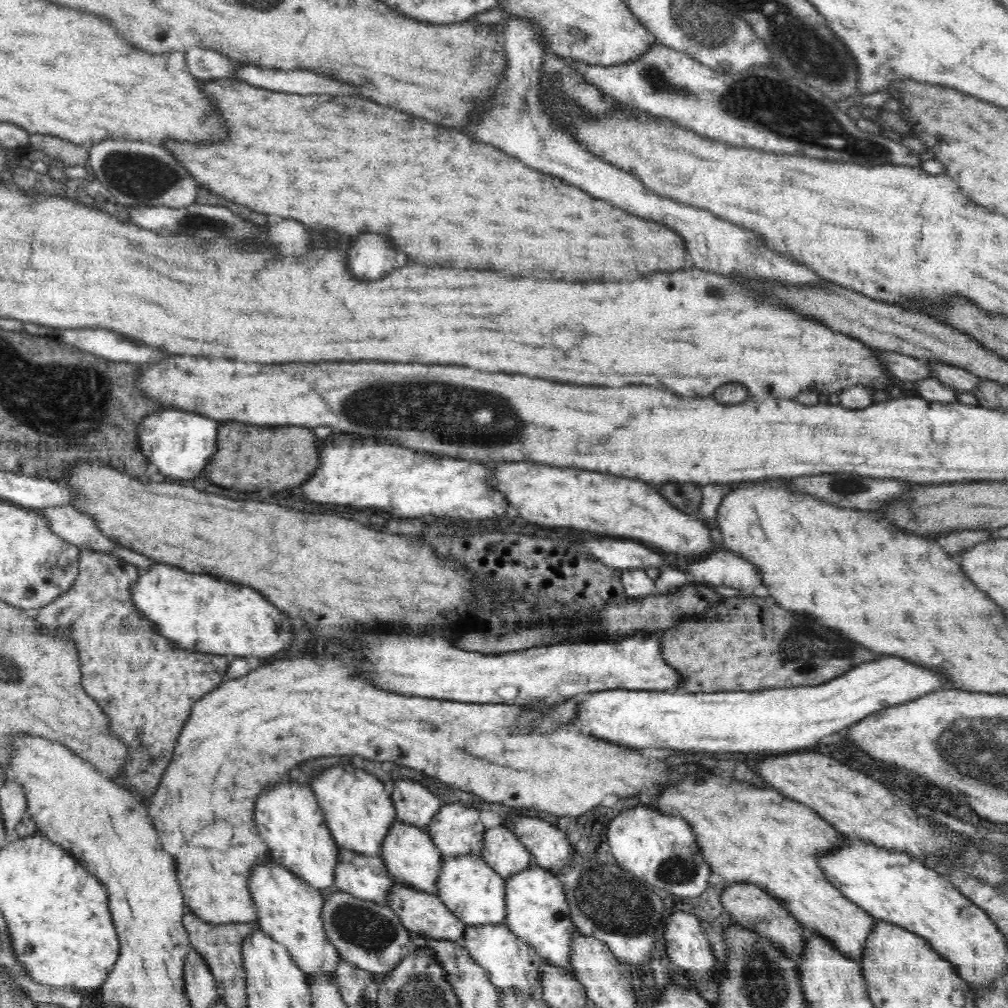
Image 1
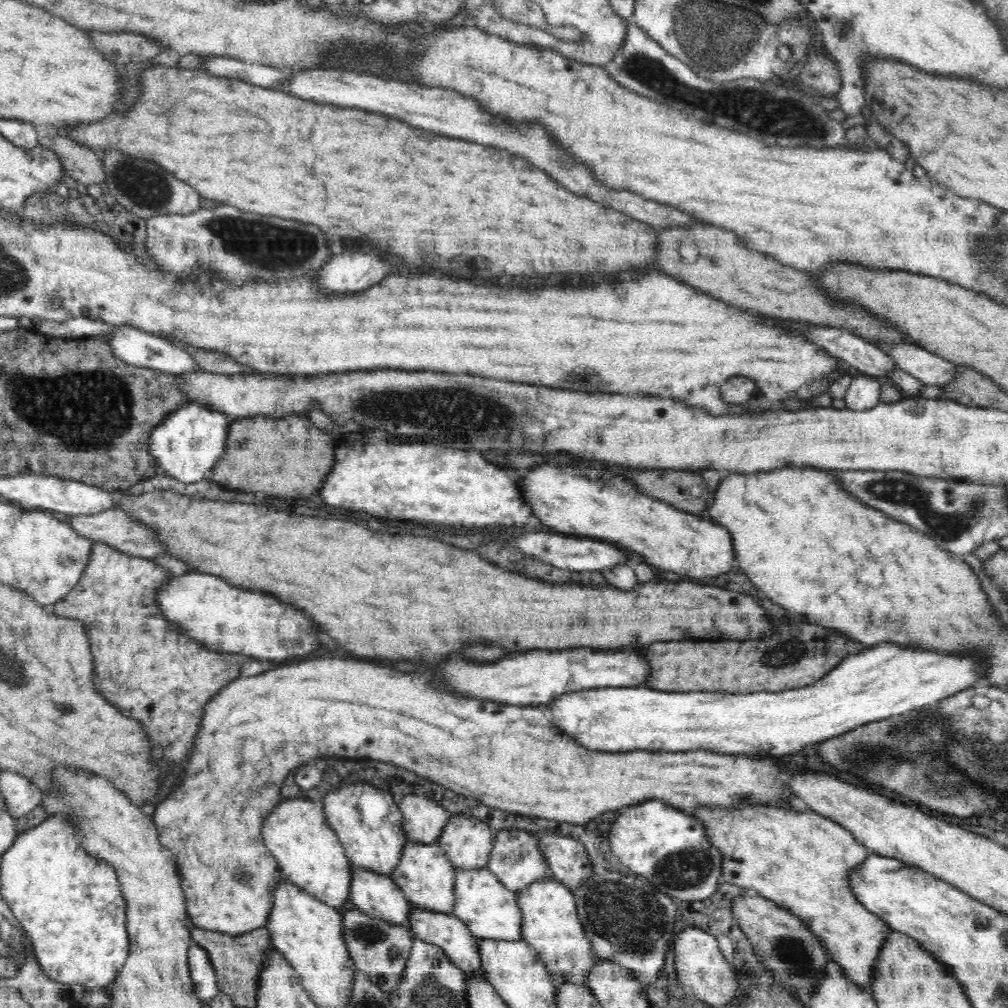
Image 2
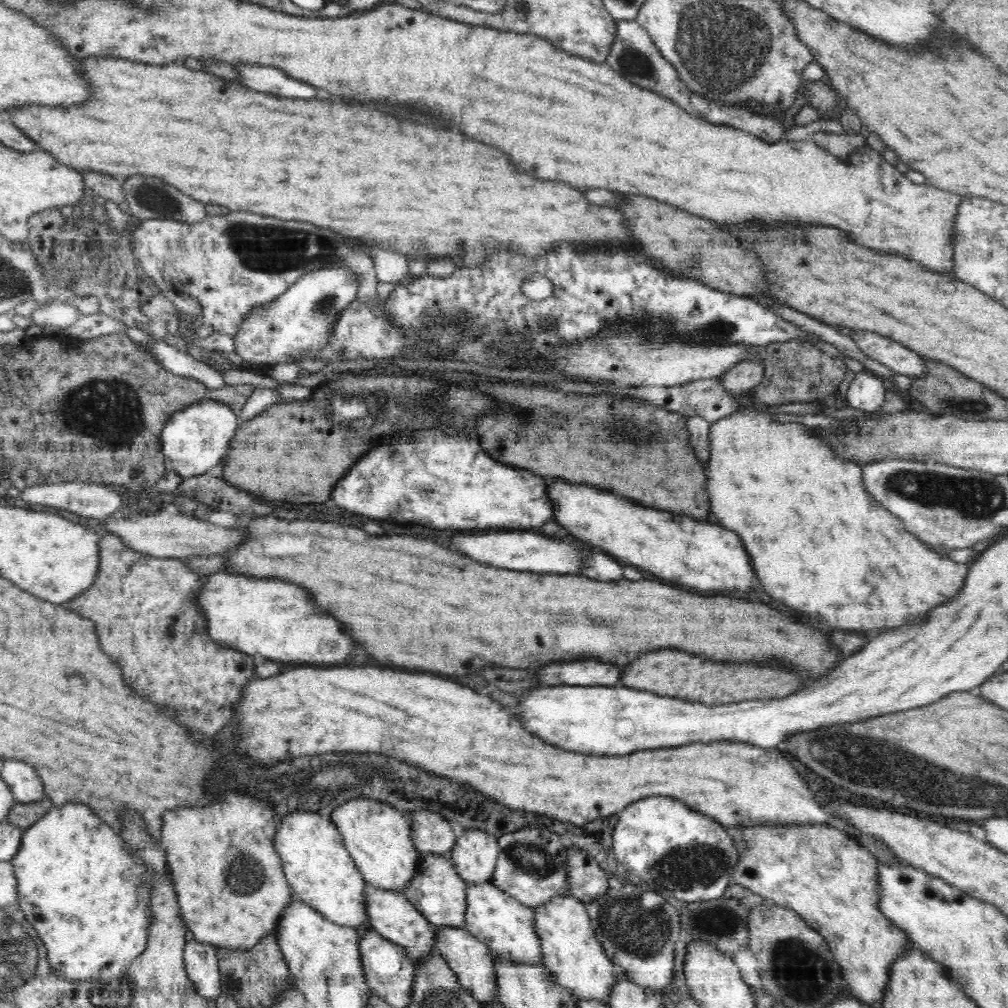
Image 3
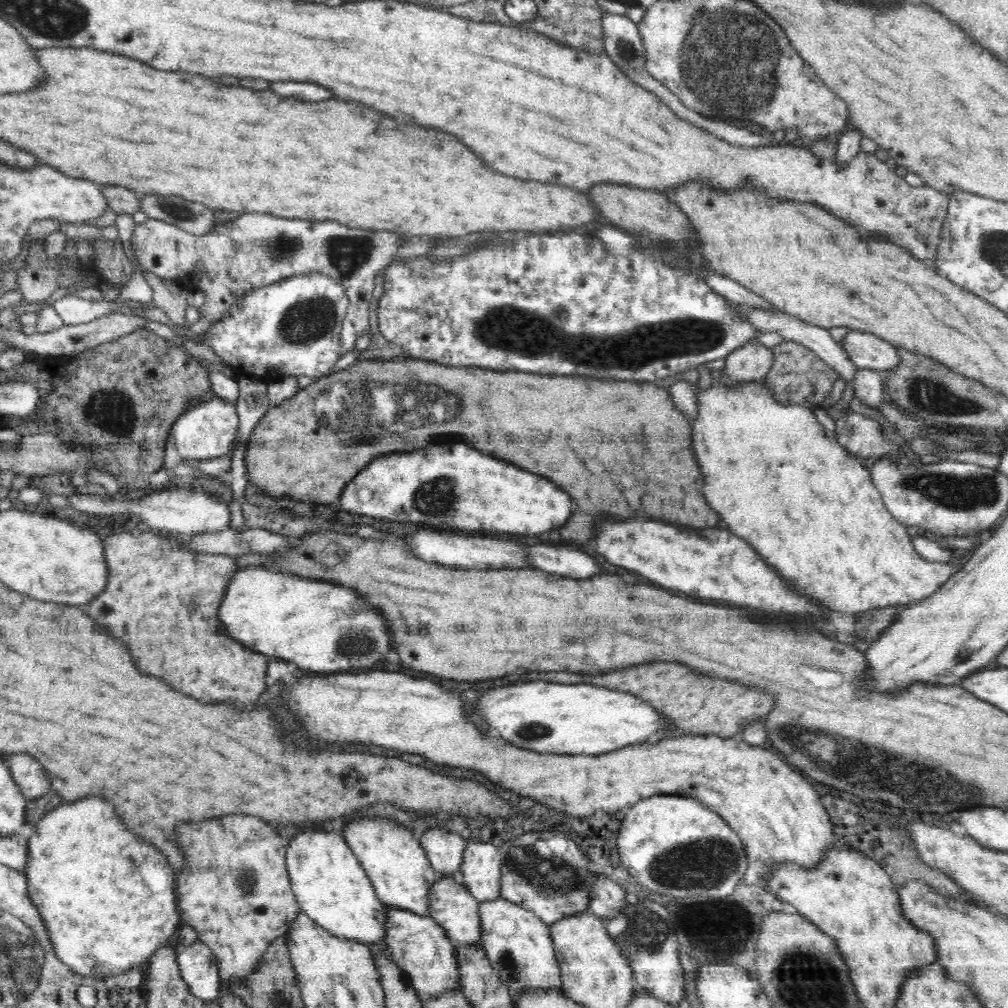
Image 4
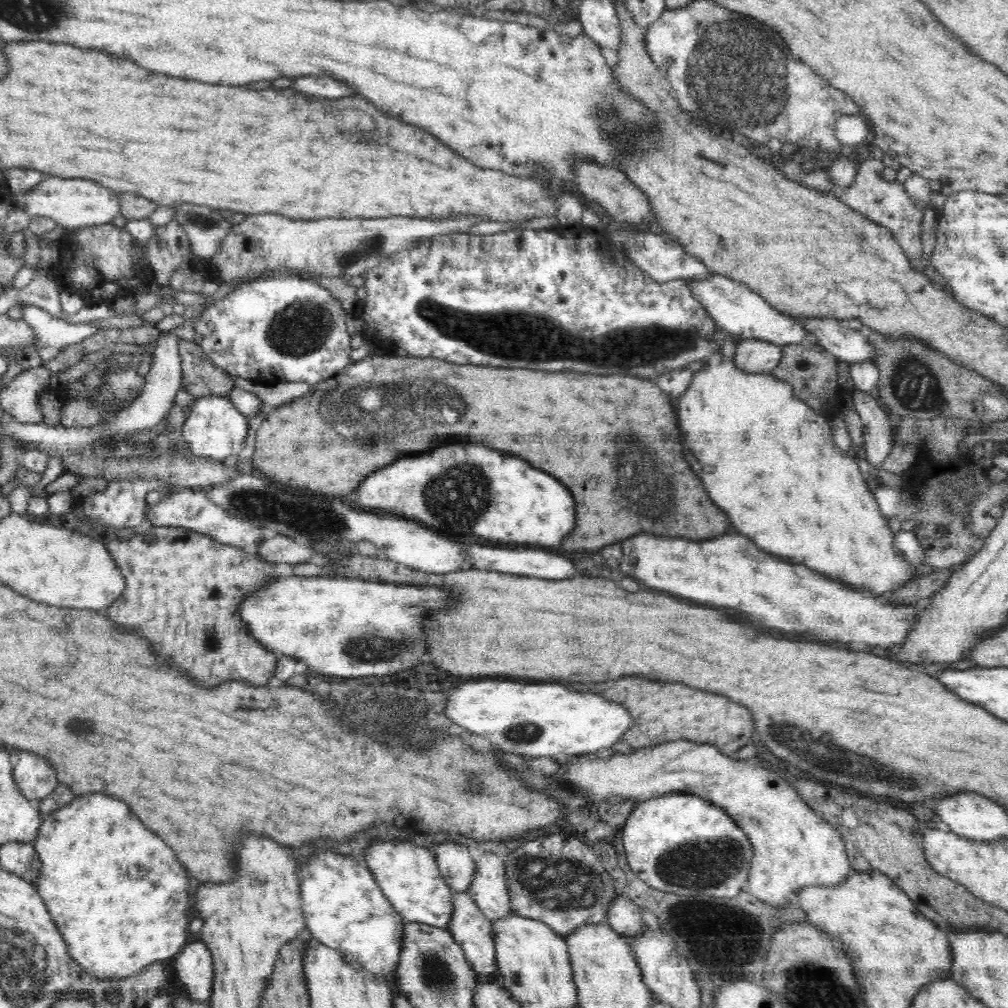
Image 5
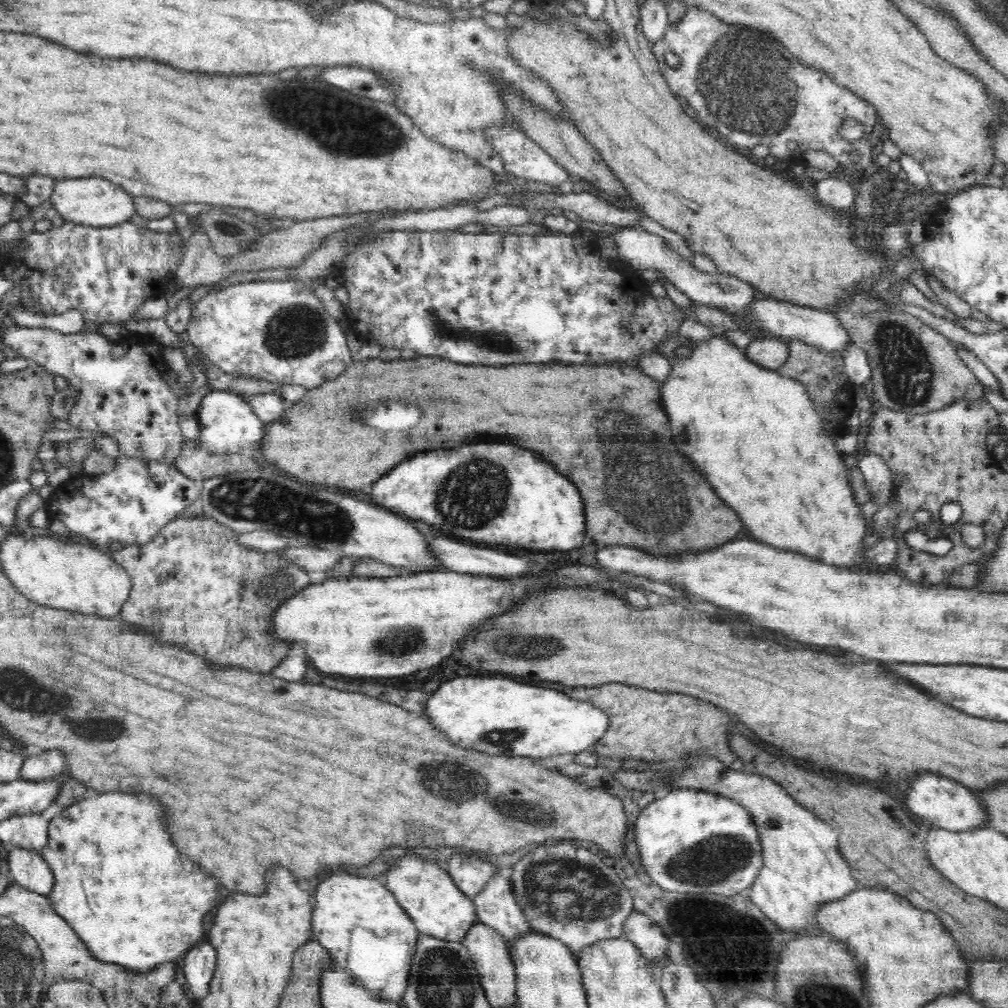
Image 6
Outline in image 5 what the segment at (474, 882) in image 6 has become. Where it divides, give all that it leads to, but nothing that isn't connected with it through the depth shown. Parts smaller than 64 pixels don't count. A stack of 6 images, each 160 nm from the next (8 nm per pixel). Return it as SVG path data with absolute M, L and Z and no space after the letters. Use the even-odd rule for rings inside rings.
M440 844L434 848L434 858L444 882L454 892L467 892L476 870L475 858L460 844Z

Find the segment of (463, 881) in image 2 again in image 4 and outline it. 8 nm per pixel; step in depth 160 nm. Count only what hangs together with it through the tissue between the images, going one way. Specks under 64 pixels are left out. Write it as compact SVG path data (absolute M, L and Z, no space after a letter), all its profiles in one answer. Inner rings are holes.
M502 898L480 903L478 912L483 932L480 944L504 986L512 992L524 988L561 988L562 971L554 956L548 924L534 912Z

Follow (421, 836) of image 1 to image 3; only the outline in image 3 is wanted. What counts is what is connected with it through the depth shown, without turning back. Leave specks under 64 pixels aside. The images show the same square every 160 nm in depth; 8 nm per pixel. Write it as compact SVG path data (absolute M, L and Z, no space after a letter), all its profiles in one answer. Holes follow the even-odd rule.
M434 852L422 853L416 868L414 880L406 886L405 898L416 908L422 916L435 926L453 926L465 928L467 908L467 884L456 872L450 858Z

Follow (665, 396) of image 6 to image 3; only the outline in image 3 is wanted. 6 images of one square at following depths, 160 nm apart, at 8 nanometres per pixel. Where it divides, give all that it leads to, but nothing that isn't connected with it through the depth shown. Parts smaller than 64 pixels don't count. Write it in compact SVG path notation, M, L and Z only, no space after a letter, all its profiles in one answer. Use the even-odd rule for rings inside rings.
M754 406L742 407L732 414L730 418L714 421L709 430L709 459L706 464L707 471L707 495L710 503L710 512L714 512L718 524L724 528L730 528L738 532L738 536L744 542L744 548L748 556L752 558L754 570L758 574L758 580L766 588L766 592L780 600L786 602L788 606L796 610L806 610L810 614L820 614L830 626L842 628L842 630L858 630L858 632L872 632L878 628L898 628L902 624L918 624L926 620L926 612L932 610L936 604L942 604L957 595L965 584L966 575L969 573L969 563L960 563L956 557L950 553L940 555L932 549L928 549L928 544L920 540L915 534L905 529L900 518L894 513L886 510L872 494L866 491L862 485L862 467L860 465L844 461L838 457L838 453L832 451L830 443L822 439L822 435L814 430L800 424L780 423L775 418L776 414L770 414L766 410L756 410Z

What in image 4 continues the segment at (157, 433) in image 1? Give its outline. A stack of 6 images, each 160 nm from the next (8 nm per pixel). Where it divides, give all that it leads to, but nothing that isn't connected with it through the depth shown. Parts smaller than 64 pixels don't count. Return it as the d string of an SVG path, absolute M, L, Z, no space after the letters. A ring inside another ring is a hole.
M214 397L211 400L193 406L182 414L172 425L170 434L173 434L177 452L182 460L195 463L208 458L220 458L233 450L234 440L238 434L239 417L235 403Z

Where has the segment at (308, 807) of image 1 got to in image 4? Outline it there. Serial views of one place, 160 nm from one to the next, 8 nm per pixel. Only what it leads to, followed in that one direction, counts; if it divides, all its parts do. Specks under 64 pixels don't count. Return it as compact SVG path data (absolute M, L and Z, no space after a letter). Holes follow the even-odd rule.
M316 830L298 834L288 844L286 868L299 908L330 934L370 946L384 941L386 918L376 918L376 914L388 907L379 900L372 881L340 834Z

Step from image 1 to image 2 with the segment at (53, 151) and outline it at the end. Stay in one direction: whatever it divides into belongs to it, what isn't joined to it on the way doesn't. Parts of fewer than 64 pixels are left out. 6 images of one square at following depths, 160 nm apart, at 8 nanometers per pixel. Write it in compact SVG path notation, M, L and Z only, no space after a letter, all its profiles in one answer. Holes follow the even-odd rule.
M46 131L42 132L38 144L46 149L50 149L58 155L62 163L63 172L86 187L104 184L106 173L104 164L98 160L94 152L90 152L84 146L78 146L66 136L50 136Z

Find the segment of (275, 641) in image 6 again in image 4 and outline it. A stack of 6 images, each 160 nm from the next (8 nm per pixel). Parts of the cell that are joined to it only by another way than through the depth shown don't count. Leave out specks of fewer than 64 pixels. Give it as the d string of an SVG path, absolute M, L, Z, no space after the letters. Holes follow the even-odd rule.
M132 526L134 530L124 530L120 534L114 534L114 536L108 536L106 540L103 538L104 556L106 558L106 564L108 565L108 584L106 584L106 590L102 590L102 594L96 598L96 600L90 600L84 608L86 613L90 614L100 626L106 628L106 632L114 638L120 638L124 644L128 644L132 656L136 658L136 666L140 672L144 674L150 674L150 676L156 676L156 678L162 678L166 680L174 690L182 692L182 694L188 694L196 700L204 700L204 702L224 702L224 700L232 700L236 706L244 708L252 702L256 702L260 698L260 694L266 692L268 687L266 684L266 668L268 666L269 657L260 654L259 652L248 649L240 643L240 641L234 641L225 634L224 627L222 627L222 621L218 619L218 610L220 610L220 604L222 604L222 598L226 594L226 588L228 588L228 582L232 580L233 574L236 570L236 557L223 555L223 554L208 554L199 553L196 551L190 551L182 545L181 535L162 535L162 533L156 533L154 530L140 531L138 528Z

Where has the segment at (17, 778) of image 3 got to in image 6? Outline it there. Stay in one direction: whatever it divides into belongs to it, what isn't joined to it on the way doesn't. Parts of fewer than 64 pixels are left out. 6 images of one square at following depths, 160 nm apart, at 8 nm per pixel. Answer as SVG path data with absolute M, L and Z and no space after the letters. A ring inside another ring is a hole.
M46 750L42 754L27 755L21 768L21 779L46 782L67 771L66 756L62 750Z

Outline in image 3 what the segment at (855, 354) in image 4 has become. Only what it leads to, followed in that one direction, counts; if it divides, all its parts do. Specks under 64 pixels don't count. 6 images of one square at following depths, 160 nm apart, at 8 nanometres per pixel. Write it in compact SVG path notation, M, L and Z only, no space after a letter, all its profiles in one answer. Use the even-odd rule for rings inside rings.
M853 330L851 337L870 359L912 379L926 374L925 358L894 339L867 330Z

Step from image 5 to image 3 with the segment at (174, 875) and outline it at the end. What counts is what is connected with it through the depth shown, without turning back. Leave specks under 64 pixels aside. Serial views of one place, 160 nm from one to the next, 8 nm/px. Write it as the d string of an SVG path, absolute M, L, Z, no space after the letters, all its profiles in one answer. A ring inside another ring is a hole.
M82 804L53 807L24 832L21 846L10 860L18 881L18 903L28 924L34 926L39 940L44 942L42 946L46 946L46 957L54 973L83 983L123 980L130 962L144 952L148 942L152 922L148 904L156 878L154 871L126 847L118 833Z

